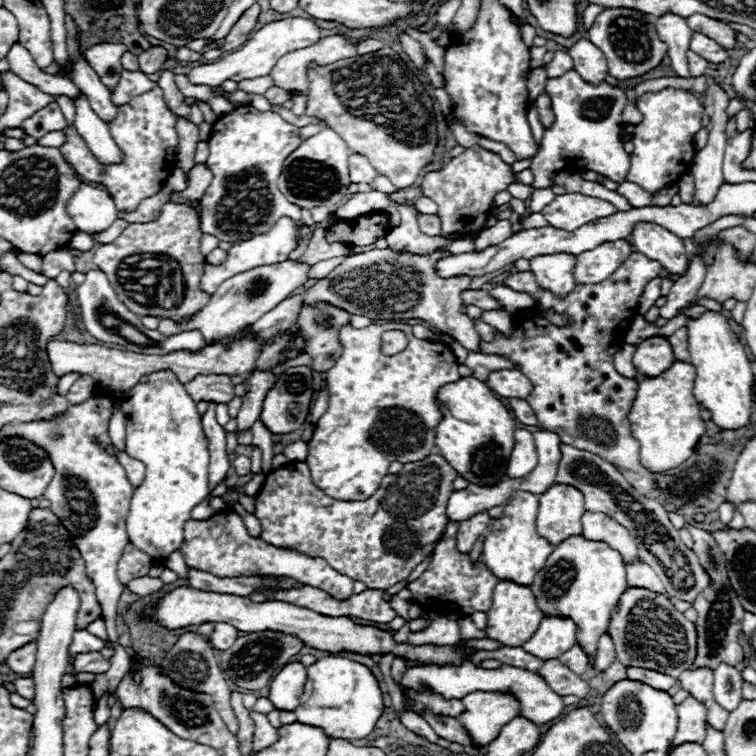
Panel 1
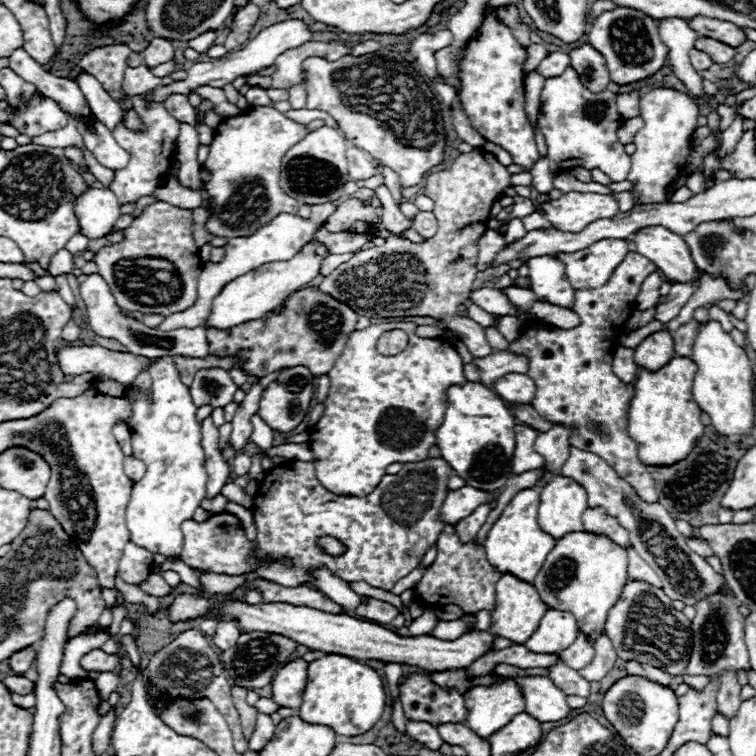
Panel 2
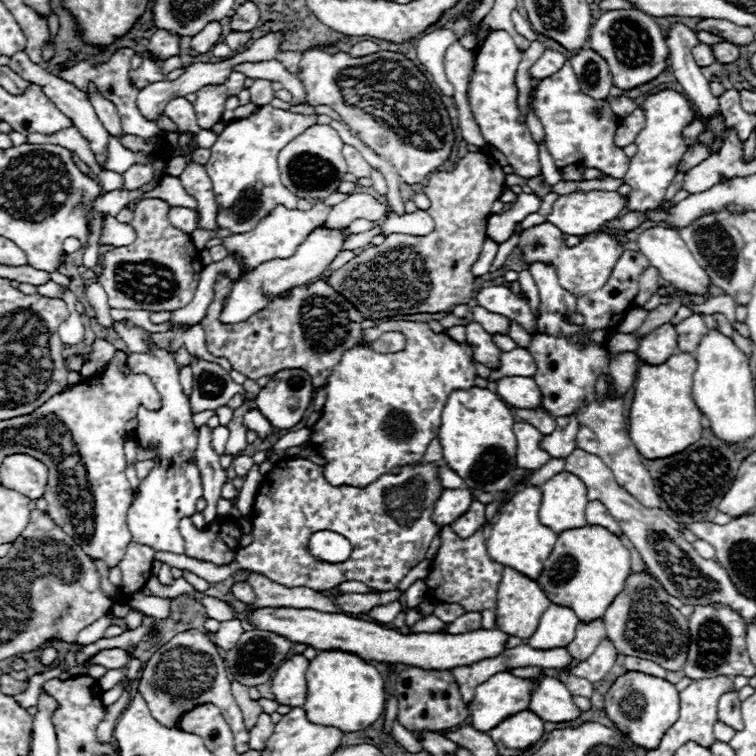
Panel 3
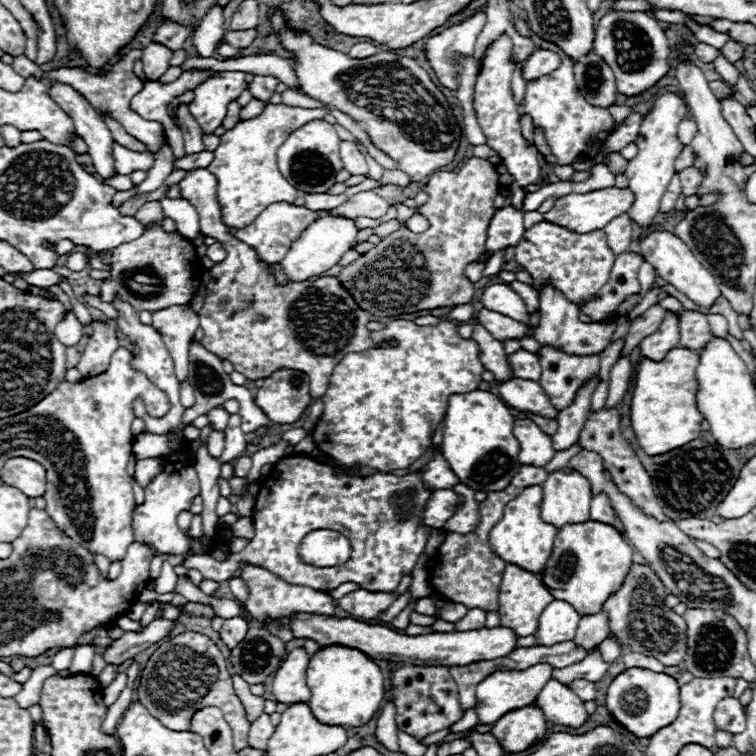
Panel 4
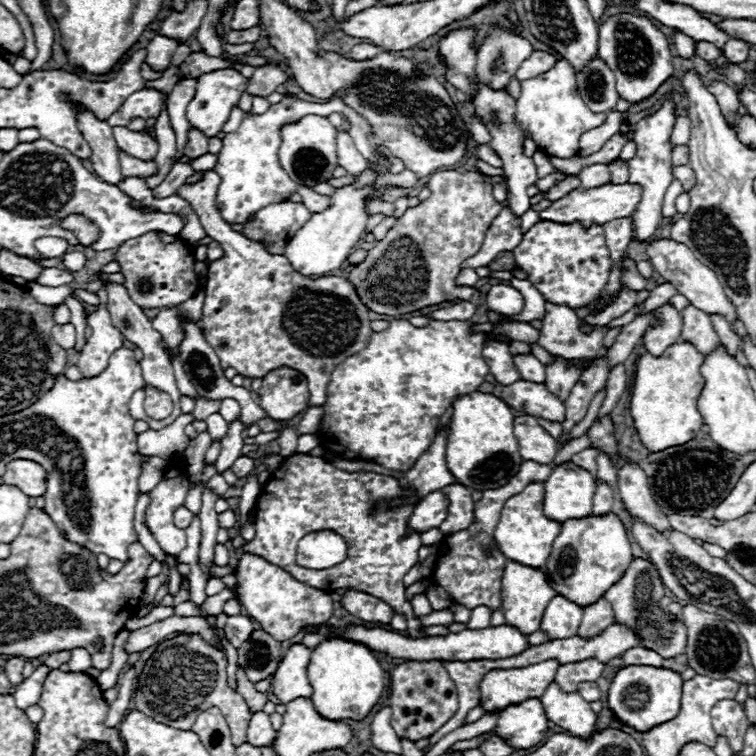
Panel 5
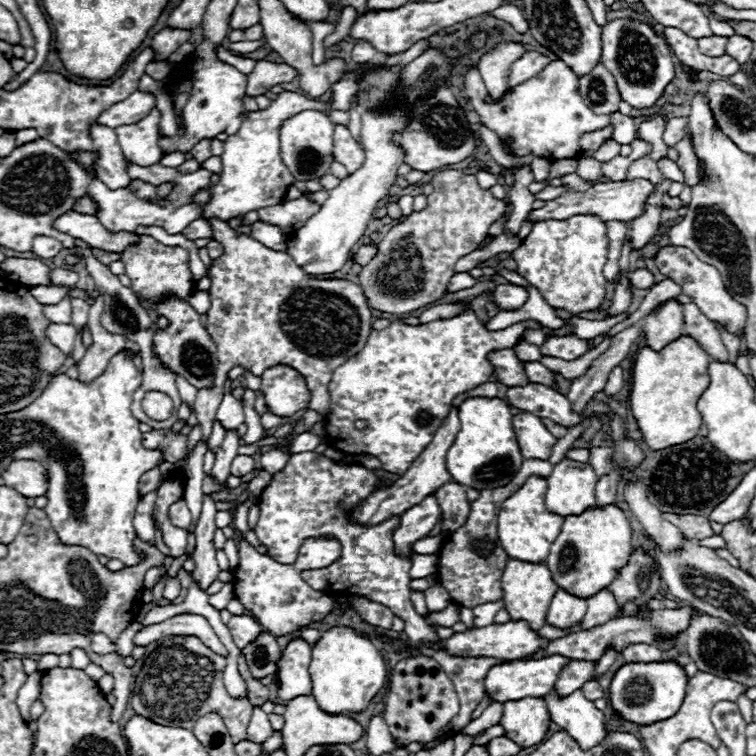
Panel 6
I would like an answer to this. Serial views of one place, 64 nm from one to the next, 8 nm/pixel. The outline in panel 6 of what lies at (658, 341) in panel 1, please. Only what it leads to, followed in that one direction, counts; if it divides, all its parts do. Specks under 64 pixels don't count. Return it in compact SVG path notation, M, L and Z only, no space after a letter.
M676 298L666 300L644 318L644 336L648 346L654 350L660 350L668 342L676 340L682 334L682 328L684 328L682 304L678 304Z

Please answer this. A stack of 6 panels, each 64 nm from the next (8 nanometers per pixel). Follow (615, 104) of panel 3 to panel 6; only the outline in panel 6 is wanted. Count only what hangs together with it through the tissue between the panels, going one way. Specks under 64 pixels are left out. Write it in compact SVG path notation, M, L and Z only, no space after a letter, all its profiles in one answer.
M604 128L604 130L600 130L600 132L590 132L590 134L584 134L580 140L582 142L586 142L588 147L585 147L587 150L582 152L583 157L592 157L594 152L604 144L604 138L608 138L610 136L610 128Z

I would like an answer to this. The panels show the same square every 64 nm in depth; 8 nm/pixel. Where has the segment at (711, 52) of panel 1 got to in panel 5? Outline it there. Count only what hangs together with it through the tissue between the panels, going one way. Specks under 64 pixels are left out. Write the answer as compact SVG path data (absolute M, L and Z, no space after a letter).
M730 38L726 44L724 44L724 56L732 62L744 62L748 58L748 52L750 52L750 44L740 40L740 38Z

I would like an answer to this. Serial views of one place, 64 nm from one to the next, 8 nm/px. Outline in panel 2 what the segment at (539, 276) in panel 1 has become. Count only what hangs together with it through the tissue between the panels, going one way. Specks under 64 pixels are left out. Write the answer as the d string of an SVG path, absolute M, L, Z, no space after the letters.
M554 256L530 258L530 282L536 298L540 302L548 302L560 308L572 308L574 304L574 290L564 278L564 266Z

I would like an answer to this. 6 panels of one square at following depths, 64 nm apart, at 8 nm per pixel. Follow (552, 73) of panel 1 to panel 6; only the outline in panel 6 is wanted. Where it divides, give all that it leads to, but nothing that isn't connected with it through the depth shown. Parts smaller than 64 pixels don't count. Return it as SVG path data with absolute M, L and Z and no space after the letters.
M526 52L522 58L518 58L518 60L510 66L508 88L514 88L514 86L522 84L524 80L536 76L548 62L550 62L548 56L542 56L542 54L538 54L538 52Z

